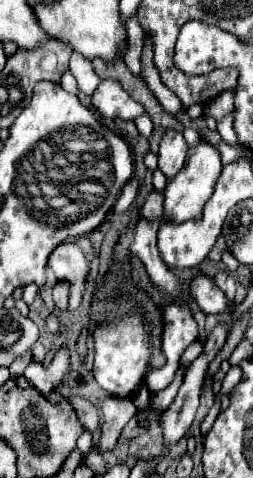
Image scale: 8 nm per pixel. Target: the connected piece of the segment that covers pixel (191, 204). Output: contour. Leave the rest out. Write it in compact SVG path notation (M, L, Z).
M201 138L199 144L189 148L187 164L179 170L179 174L175 178L171 178L167 182L167 188L163 194L165 196L165 212L167 212L165 222L185 222L189 218L199 218L205 202L211 198L211 194L215 190L215 184L221 176L221 170L223 170L221 154L211 142Z

